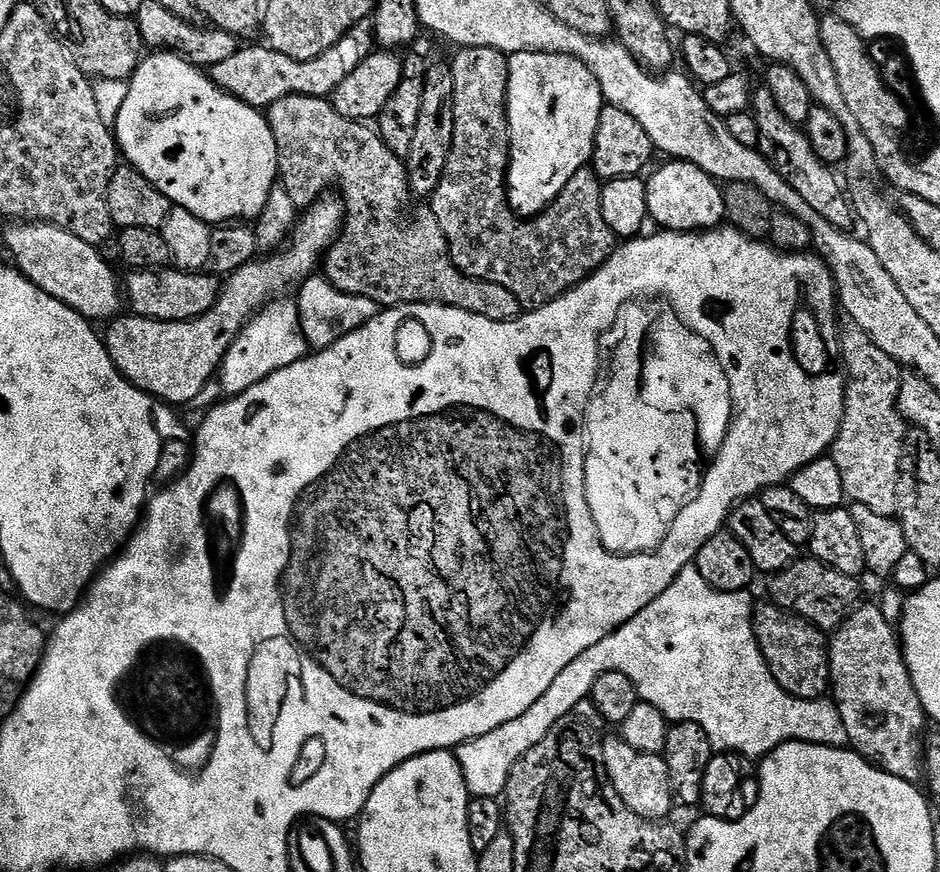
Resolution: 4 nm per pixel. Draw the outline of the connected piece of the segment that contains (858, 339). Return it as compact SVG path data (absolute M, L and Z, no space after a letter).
M851 322L845 325L840 328L840 354L846 373L844 413L836 440L830 449L830 457L841 471L845 497L852 504L861 504L883 516L895 516L898 506L898 474L906 431L906 421L896 405L902 368L894 358L890 358L890 354L886 354L886 350L882 350L882 346L874 342L874 338L870 338L870 334L866 334L866 330Z

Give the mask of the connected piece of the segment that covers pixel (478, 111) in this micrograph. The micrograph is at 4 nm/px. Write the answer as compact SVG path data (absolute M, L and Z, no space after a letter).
M460 48L457 53L457 56L451 57L450 60L456 91L454 94L454 138L450 158L446 162L446 170L430 197L430 207L434 218L438 218L438 226L442 226L442 234L446 234L448 249L458 270L462 270L467 276L486 282L498 282L498 286L506 286L506 290L510 290L510 294L514 294L514 298L518 298L518 302L525 309L541 308L543 304L548 304L551 300L561 299L568 289L575 288L585 278L599 270L618 247L617 236L612 233L610 226L606 226L606 218L602 218L602 194L600 193L602 184L591 167L585 166L582 170L578 170L578 174L574 174L574 178L570 178L570 182L566 182L562 194L558 194L558 198L552 201L544 211L531 218L517 216L508 205L506 183L508 178L508 56L493 48Z

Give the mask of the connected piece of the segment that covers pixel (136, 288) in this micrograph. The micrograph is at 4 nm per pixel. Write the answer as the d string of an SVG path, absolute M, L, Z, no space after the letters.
M141 268L132 270L127 273L128 277L123 277L122 292L126 297L128 304L133 313L137 316L145 316L151 320L169 320L170 322L178 322L179 320L193 320L202 314L206 314L216 304L216 300L220 297L221 281L215 280L207 271L199 272L181 272L179 270L157 270L154 268Z

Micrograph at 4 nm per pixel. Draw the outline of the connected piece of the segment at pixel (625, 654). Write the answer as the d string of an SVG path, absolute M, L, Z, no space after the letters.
M695 566L684 568L678 578L674 578L674 582L670 582L670 586L666 586L666 590L662 590L662 594L658 594L658 598L654 598L650 606L646 606L646 610L634 614L630 622L602 638L602 642L578 654L578 658L574 658L574 662L570 662L570 666L566 666L562 674L558 674L558 678L550 682L550 690L546 690L546 694L542 694L542 698L538 698L538 702L534 702L534 706L530 706L526 714L514 718L514 722L498 726L498 730L490 734L467 740L455 749L454 755L462 766L469 797L503 797L504 787L513 766L531 748L538 746L538 742L546 738L546 734L556 723L571 717L578 702L591 697L594 682L598 682L598 678L607 672L626 674L626 678L634 682L641 701L662 710L669 722L694 722L702 726L713 749L721 753L735 752L737 756L745 758L763 758L778 746L788 744L792 740L801 740L803 744L847 745L848 735L846 726L842 723L842 714L838 714L831 699L794 698L786 694L786 690L778 686L774 674L770 674L754 634L754 599L752 600L750 593L748 590L719 592L710 586L710 582L706 582L706 578L702 578L702 574L698 574Z

